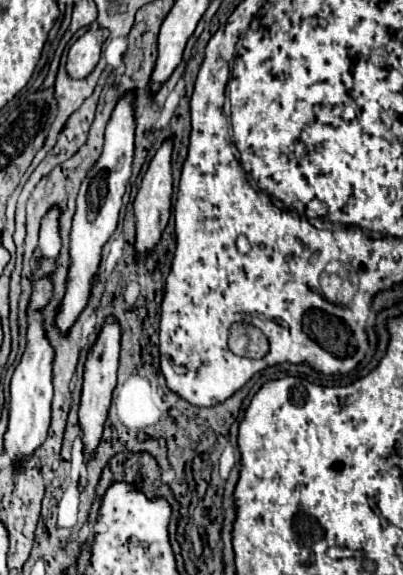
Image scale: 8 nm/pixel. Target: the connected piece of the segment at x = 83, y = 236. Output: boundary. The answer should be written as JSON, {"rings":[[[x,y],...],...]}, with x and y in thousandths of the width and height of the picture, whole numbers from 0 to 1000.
{"rings":[[[310,165],[266,217],[261,228],[261,256],[256,270],[226,294],[226,301],[206,311],[196,339],[191,339],[191,357],[186,357],[186,374],[181,374],[181,395],[176,395],[176,423],[171,423],[171,478],[166,478],[166,496],[161,496],[161,513],[141,534],[136,544],[136,569],[156,579],[171,583],[176,569],[216,534],[226,520],[226,506],[241,485],[246,457],[251,457],[251,437],[266,416],[280,409],[295,381],[295,363],[300,363],[300,343],[310,336],[310,325],[325,308],[325,280],[330,280],[330,228],[335,228],[335,207],[330,207],[330,165]]]}

